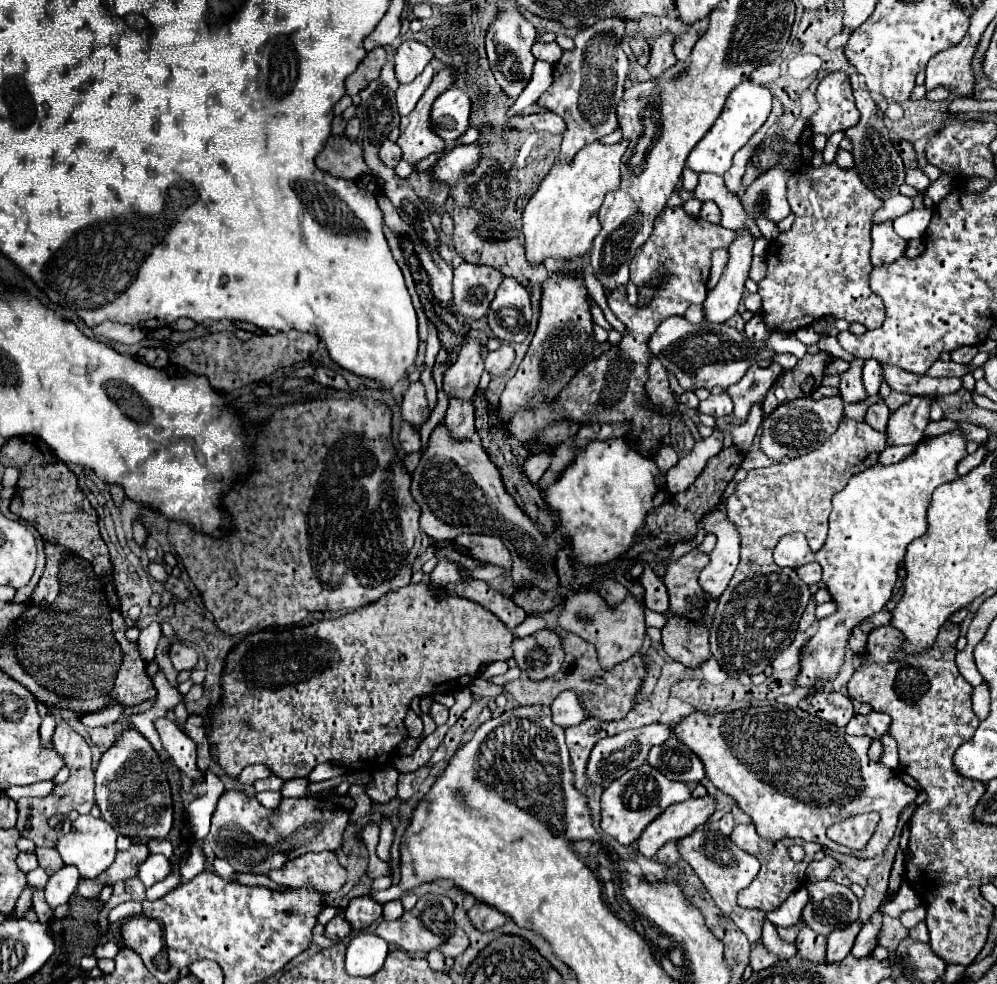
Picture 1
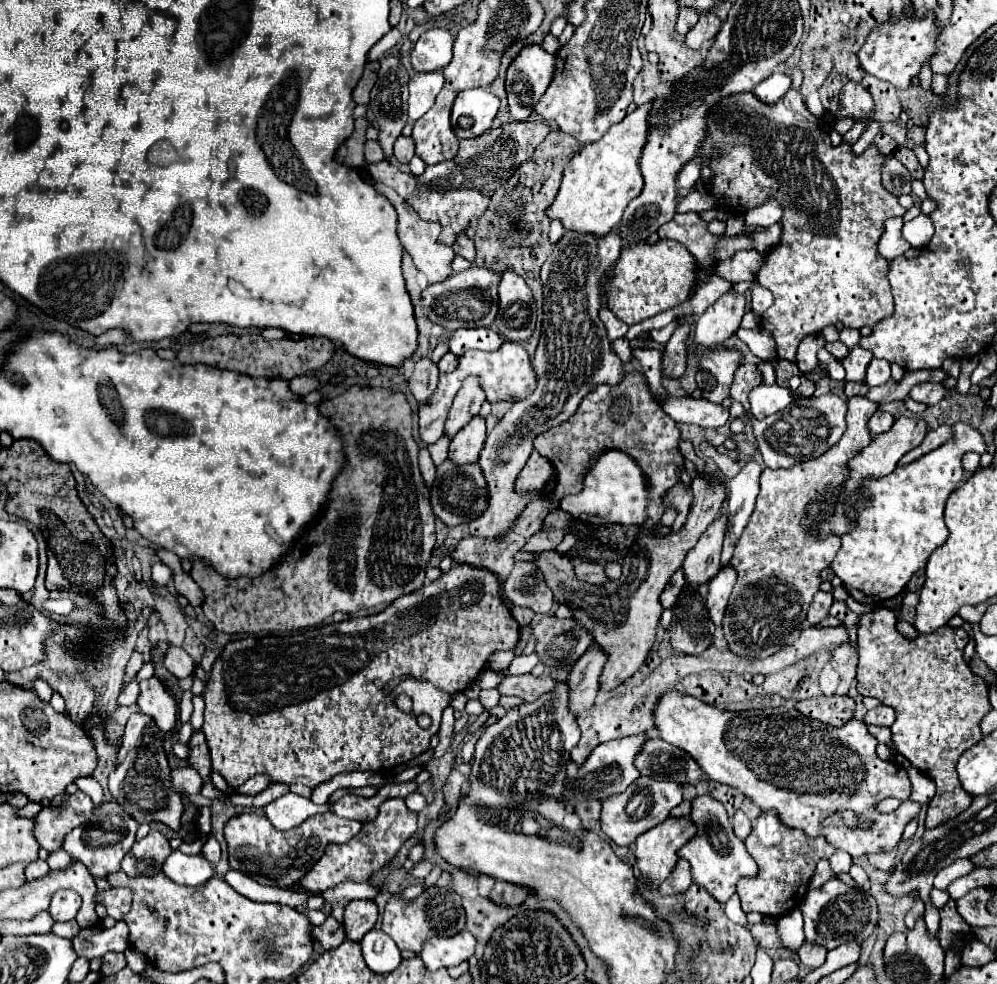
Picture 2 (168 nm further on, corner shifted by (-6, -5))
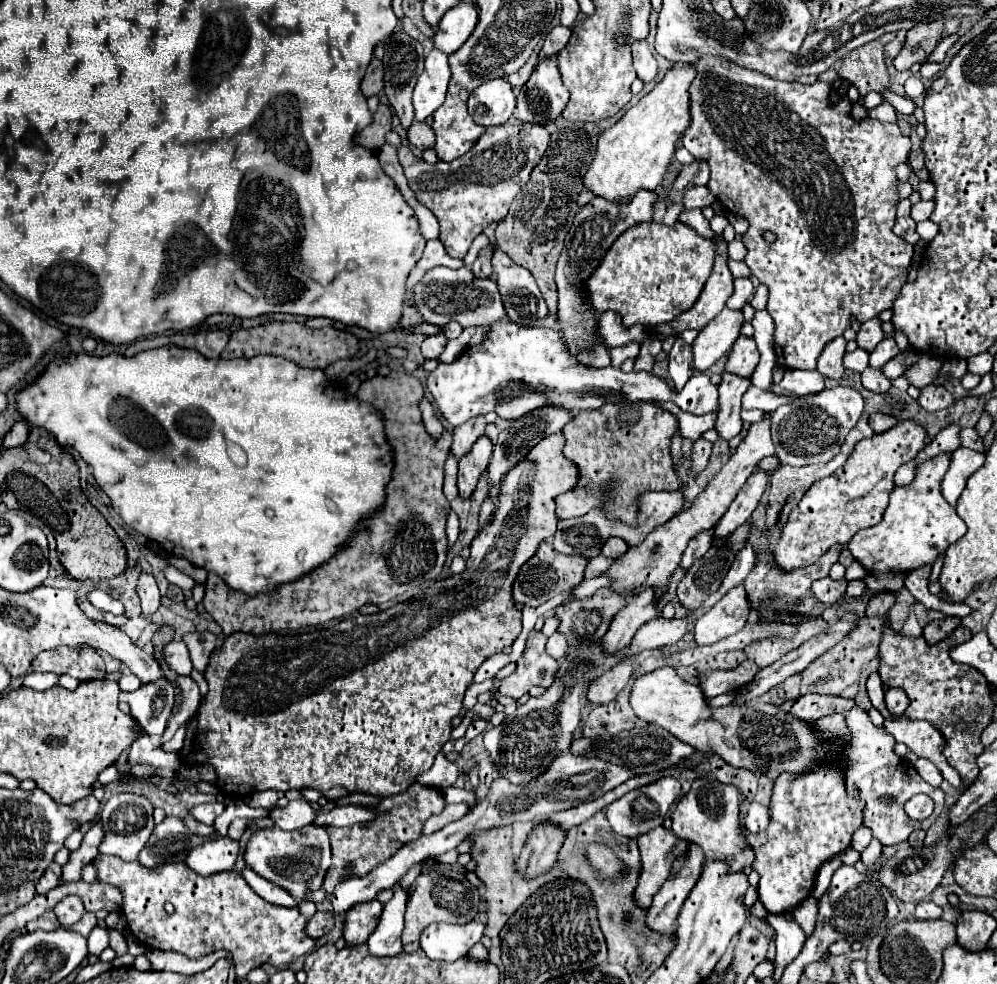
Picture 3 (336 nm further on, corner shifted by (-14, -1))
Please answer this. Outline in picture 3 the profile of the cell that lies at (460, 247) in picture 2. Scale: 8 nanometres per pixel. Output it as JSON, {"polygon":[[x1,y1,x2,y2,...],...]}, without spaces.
{"polygon":[[492,245,478,253,478,259,472,265,474,275,476,277,492,277,492,263,490,261,492,261]]}

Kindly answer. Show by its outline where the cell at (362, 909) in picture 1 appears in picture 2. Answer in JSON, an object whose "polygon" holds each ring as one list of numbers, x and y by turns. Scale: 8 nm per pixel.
{"polygon":[[356,899,350,901,344,909,344,931,346,937,352,941,360,941,370,929,374,929,378,921,378,907,374,901,368,899]]}

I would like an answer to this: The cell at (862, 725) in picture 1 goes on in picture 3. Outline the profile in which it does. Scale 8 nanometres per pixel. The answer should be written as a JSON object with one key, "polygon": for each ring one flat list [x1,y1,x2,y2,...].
{"polygon":[[888,689,886,691,886,697,884,697,884,703,886,703,886,709,892,713,892,715,902,715,908,707,908,697,902,689]]}

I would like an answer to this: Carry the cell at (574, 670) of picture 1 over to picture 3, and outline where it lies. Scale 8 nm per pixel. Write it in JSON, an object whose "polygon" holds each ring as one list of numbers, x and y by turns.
{"polygon":[[532,631,530,639,526,643,526,649,522,657,518,659,516,671,502,679,500,693,508,695,512,699,518,699,528,693,530,687,548,687,554,681,554,673,558,671,558,663,544,653,542,639,546,639,542,633]]}

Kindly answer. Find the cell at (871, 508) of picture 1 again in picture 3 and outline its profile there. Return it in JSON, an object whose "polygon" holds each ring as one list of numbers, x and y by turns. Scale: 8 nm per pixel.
{"polygon":[[938,453,936,457,918,463,914,479,910,485,894,487,890,493,890,503,878,525,858,531,848,549,858,563,870,575,882,573,912,573,924,565,934,565,934,561,960,537,966,535,966,523,956,515,956,509,942,497,942,479,950,467,952,453]]}

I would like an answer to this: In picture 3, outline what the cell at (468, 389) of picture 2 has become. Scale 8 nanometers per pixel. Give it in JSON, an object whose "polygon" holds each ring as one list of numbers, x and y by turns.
{"polygon":[[484,415,472,417,466,423,454,427,454,431,452,431,452,437,454,437,452,453,456,459,460,459,466,453,466,449,470,449,470,445,474,445,474,441,484,433,484,427,486,427]]}

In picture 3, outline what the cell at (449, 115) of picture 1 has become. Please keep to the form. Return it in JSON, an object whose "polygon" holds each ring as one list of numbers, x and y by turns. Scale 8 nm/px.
{"polygon":[[506,79,486,81,470,93,468,113,476,125,498,127,514,113,516,97]]}

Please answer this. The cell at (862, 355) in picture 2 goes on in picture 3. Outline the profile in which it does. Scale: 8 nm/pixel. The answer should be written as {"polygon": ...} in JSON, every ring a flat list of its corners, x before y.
{"polygon":[[870,319,866,323,862,323,858,335,856,335,856,345,858,349,864,349,868,353,874,351,874,347,884,339,884,333,880,329,880,321,878,319]]}

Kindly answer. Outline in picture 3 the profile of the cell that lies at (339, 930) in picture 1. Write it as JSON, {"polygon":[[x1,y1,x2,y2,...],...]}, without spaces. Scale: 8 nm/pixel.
{"polygon":[[316,911,316,915,306,925,306,933,310,937,314,937,314,939,320,939,322,935,326,935,334,927,334,921,336,919,334,919,334,913,332,911,326,911,326,913]]}

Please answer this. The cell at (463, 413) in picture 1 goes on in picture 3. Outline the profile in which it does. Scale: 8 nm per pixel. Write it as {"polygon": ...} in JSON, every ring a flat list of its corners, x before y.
{"polygon":[[482,435,472,445,472,449,458,461,458,491,462,499,472,497,478,477,486,471,486,465,490,463,490,453,492,453,492,441,488,435]]}

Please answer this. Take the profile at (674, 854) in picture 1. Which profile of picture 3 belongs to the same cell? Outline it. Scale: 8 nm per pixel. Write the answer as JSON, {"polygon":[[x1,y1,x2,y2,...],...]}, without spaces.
{"polygon":[[690,845,686,863,674,877,670,877,662,885,662,889,656,893,656,897,648,909,646,923,650,929,654,929,666,937,674,935,674,931,676,931,674,921,676,921,680,907,686,901,688,893,692,891,698,877,702,875,704,861,706,861,706,857,704,857,702,849,698,849,696,845]]}

